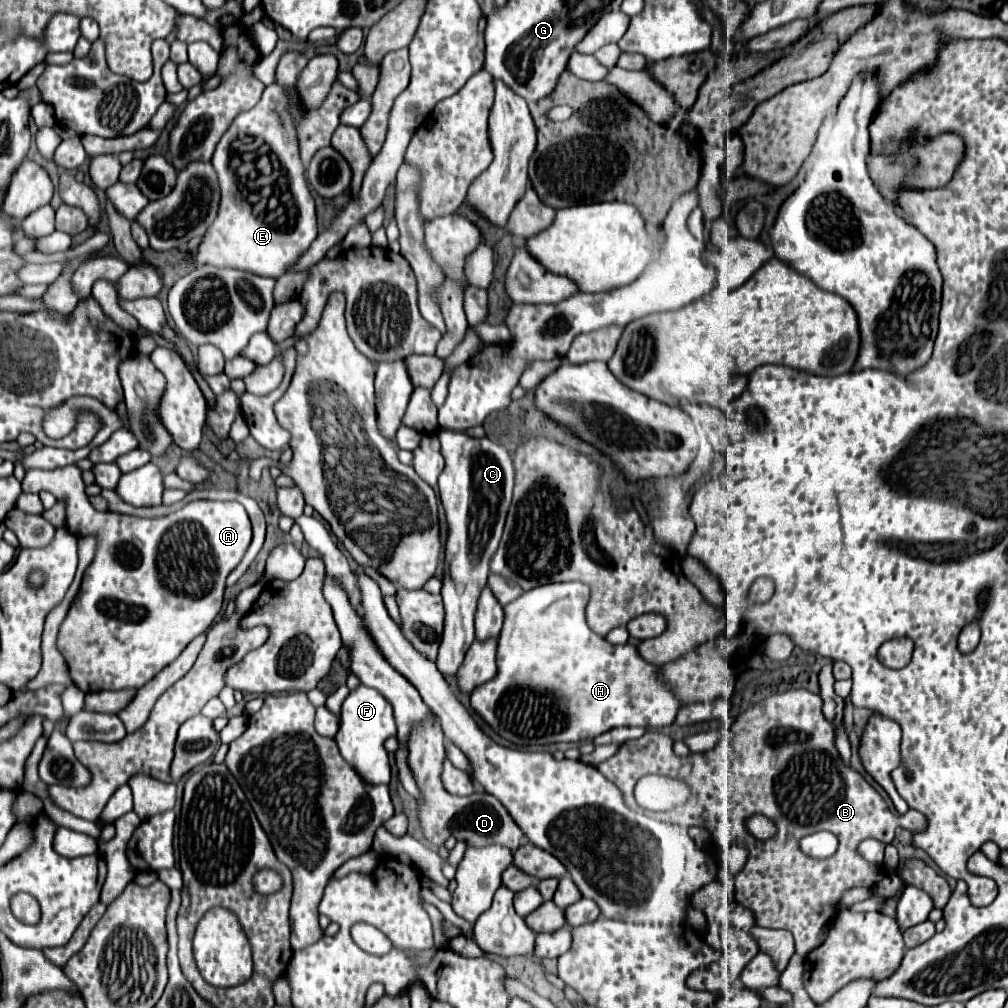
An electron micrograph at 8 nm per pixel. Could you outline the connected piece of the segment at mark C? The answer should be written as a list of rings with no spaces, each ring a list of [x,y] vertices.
[[[441,430],[437,436],[445,458],[445,468],[439,476],[439,498],[445,508],[447,542],[441,588],[445,604],[445,630],[435,664],[443,674],[455,674],[465,658],[465,652],[475,640],[473,618],[477,598],[487,586],[489,562],[501,540],[507,508],[511,504],[515,470],[509,452],[487,438],[471,438],[453,430]]]

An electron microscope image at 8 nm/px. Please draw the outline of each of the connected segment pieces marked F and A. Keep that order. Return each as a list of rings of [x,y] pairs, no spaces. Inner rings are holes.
[[[359,686],[353,690],[341,708],[341,728],[335,736],[335,742],[341,750],[341,756],[365,778],[365,782],[377,784],[389,784],[389,758],[383,748],[383,742],[389,736],[395,736],[395,718],[391,704],[373,688]]]
[[[77,466],[27,470],[23,478],[23,492],[39,494],[41,490],[47,490],[57,498],[57,502],[65,504],[65,526],[69,532],[75,536],[93,534],[97,540],[95,558],[83,574],[81,588],[65,616],[65,622],[61,622],[57,648],[69,666],[75,686],[83,692],[139,688],[171,664],[193,638],[207,632],[213,624],[223,604],[225,580],[249,548],[251,522],[239,502],[213,500],[189,502],[181,510],[155,520],[117,512],[97,512],[85,494],[85,484],[81,482],[81,470]],[[125,580],[131,580],[131,590],[125,588]]]

